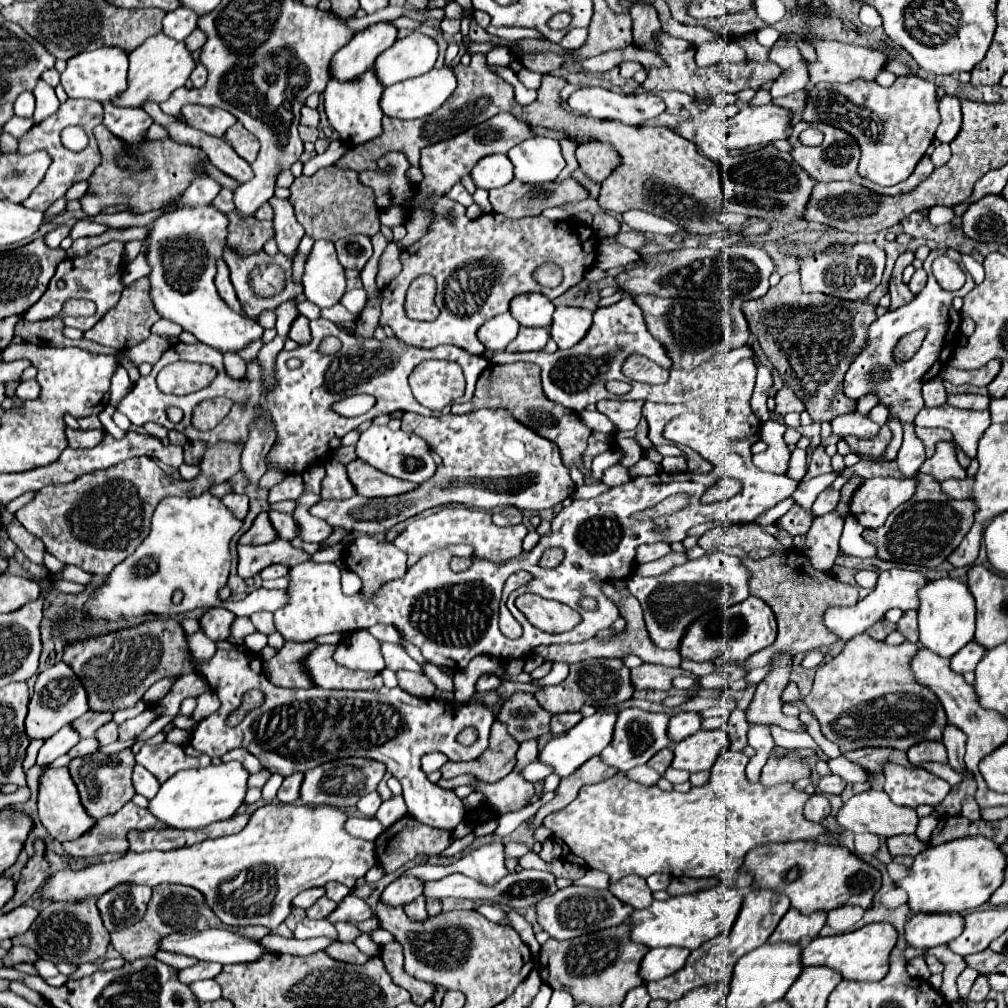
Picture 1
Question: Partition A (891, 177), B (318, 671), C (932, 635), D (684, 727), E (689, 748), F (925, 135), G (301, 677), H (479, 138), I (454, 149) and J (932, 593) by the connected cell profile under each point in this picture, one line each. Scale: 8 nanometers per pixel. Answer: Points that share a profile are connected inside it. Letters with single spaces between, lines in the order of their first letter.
A F
B
C J
D
E
G
H I

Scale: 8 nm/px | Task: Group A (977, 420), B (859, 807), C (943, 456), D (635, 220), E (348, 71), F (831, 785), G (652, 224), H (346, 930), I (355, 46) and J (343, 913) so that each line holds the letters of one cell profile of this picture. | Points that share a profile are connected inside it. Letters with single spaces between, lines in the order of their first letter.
A
B
C
D G
E I
F
H
J

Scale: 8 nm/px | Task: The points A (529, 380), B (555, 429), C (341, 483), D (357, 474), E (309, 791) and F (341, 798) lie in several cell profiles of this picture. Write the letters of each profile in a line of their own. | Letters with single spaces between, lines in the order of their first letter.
A B
C
D
E F

